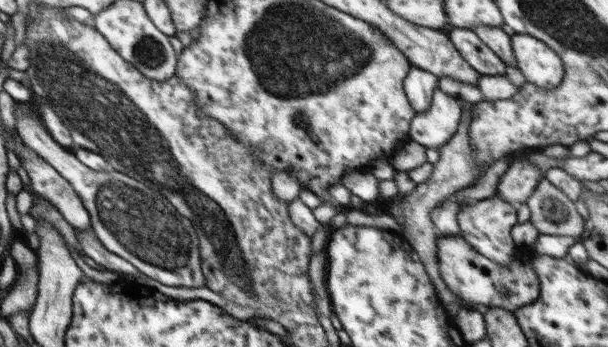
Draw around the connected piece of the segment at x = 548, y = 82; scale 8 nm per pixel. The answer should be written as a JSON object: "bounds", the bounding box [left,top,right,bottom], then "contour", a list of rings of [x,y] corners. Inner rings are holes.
{"bounds":[511,33,564,91],"contour":[[[515,33],[511,37],[517,68],[534,89],[550,91],[560,86],[564,77],[562,58],[549,46],[533,36]]]}

